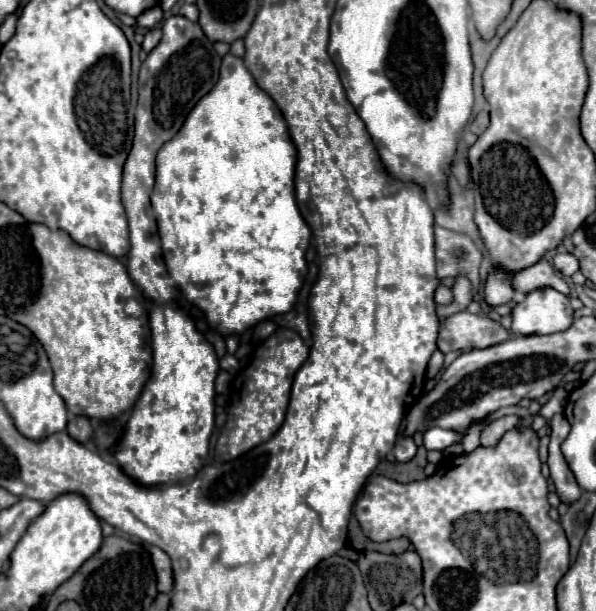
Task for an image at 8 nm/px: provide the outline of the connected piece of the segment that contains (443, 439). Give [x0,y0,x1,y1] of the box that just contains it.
[422,427,464,451]

